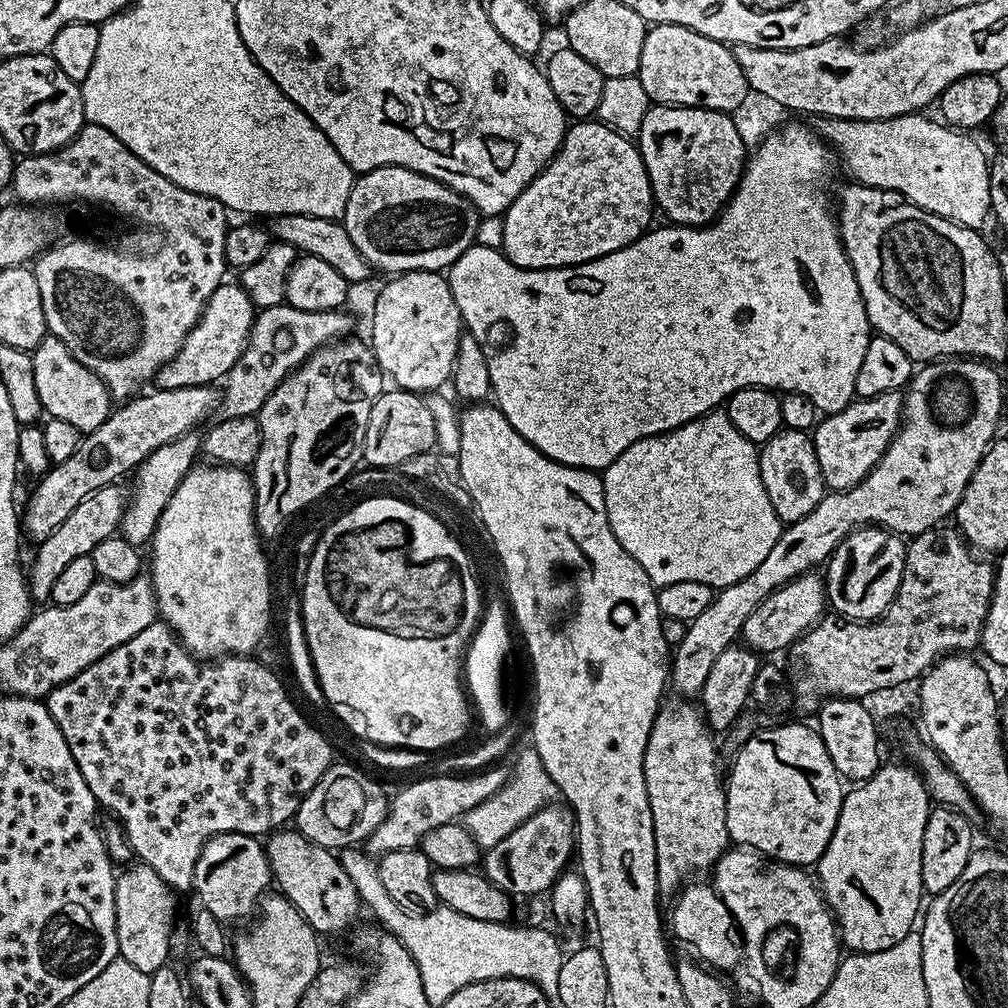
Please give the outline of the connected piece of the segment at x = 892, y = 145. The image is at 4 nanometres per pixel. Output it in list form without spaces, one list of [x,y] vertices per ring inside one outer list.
[[[924,114],[899,116],[898,118],[886,118],[885,120],[830,120],[824,118],[819,121],[820,128],[818,127],[818,132],[830,145],[833,153],[838,157],[839,163],[843,167],[844,164],[848,167],[848,172],[852,175],[851,179],[853,181],[859,182],[866,187],[882,188],[885,192],[895,194],[897,197],[903,198],[907,203],[916,205],[922,211],[932,212],[934,215],[940,215],[944,219],[953,220],[964,228],[971,228],[973,230],[983,229],[983,224],[986,222],[989,223],[990,220],[989,153],[986,154],[980,149],[979,142],[972,137],[975,135],[965,134],[963,131],[957,130],[941,122],[939,119],[936,120],[927,120]]]

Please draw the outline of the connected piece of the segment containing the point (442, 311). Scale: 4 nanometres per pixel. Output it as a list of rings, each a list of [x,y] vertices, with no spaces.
[[[401,272],[393,275],[392,280],[380,293],[376,296],[376,305],[372,308],[372,340],[370,339],[370,347],[376,356],[376,365],[380,367],[381,372],[389,381],[392,380],[397,389],[406,392],[415,392],[417,394],[432,394],[449,383],[452,378],[452,368],[456,365],[456,355],[458,354],[458,342],[462,335],[462,321],[460,319],[460,311],[454,302],[454,294],[450,290],[447,279],[440,272]]]

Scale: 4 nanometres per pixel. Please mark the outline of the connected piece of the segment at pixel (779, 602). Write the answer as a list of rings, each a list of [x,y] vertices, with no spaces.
[[[805,574],[783,584],[778,590],[769,594],[746,618],[740,636],[743,643],[757,654],[764,652],[780,652],[791,649],[793,642],[799,640],[804,633],[809,632],[819,622],[826,612],[826,593],[824,581],[819,575]]]

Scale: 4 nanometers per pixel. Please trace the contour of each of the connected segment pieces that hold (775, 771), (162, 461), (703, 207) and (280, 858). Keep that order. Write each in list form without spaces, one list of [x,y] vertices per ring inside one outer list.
[[[780,724],[777,728],[764,728],[749,736],[747,742],[740,747],[740,751],[735,753],[732,764],[732,773],[726,776],[726,791],[728,801],[726,802],[726,830],[728,831],[729,841],[733,845],[753,848],[756,852],[761,852],[763,856],[770,860],[779,860],[782,864],[794,864],[797,866],[815,866],[819,864],[826,846],[836,829],[840,807],[846,795],[845,785],[839,773],[834,768],[834,763],[830,760],[830,754],[827,753],[826,746],[820,737],[817,729],[810,726],[807,728],[804,724]]]
[[[193,430],[184,436],[179,436],[174,442],[166,442],[166,446],[158,446],[137,466],[134,479],[136,489],[130,492],[130,499],[124,509],[124,517],[120,519],[119,535],[126,538],[126,542],[137,546],[144,546],[151,541],[158,518],[162,518],[162,510],[166,510],[166,502],[174,498],[174,490],[186,478],[188,469],[197,463],[198,453],[202,448],[202,436],[199,431]]]
[[[652,106],[642,119],[638,147],[650,178],[652,198],[657,209],[669,216],[671,223],[685,228],[698,228],[712,223],[736,191],[736,183],[746,167],[745,137],[734,128],[731,115],[709,108]]]
[[[277,830],[267,837],[266,851],[275,887],[280,887],[277,889],[321,937],[344,932],[355,922],[356,915],[362,912],[360,892],[350,882],[350,874],[342,870],[339,855],[333,849],[311,844],[298,831]]]

